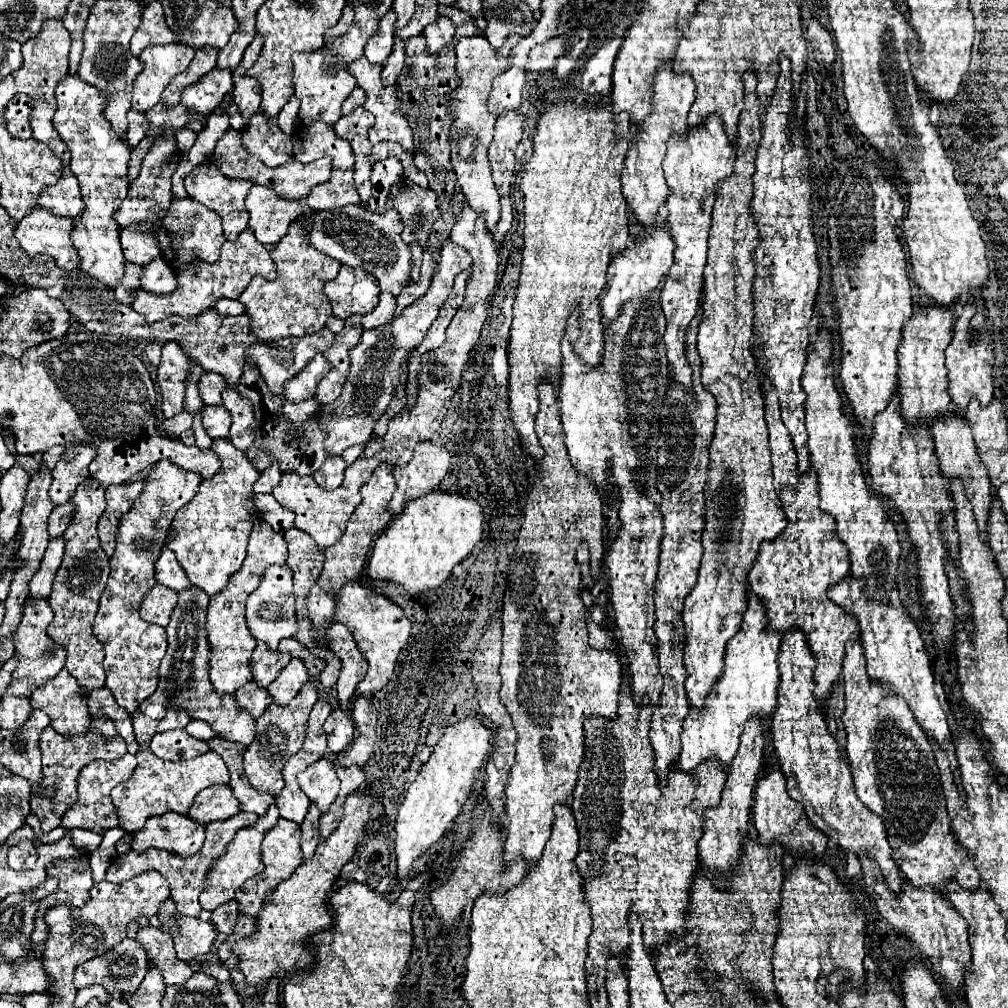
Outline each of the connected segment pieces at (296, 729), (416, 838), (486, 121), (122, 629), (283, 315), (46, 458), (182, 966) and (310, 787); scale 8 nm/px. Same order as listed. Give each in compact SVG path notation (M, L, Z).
M305 683L303 689L291 699L289 705L279 707L275 703L271 703L265 713L257 719L257 733L255 733L255 741L247 747L245 751L245 775L251 783L251 787L259 793L269 793L269 795L277 795L283 789L283 775L281 769L285 765L285 761L295 755L303 741L305 741L305 731L307 731L307 719L309 713L313 709L317 701L317 689L313 683Z
M467 717L465 721L449 727L441 741L435 745L429 761L419 771L417 779L411 783L405 801L399 807L395 825L395 853L397 853L397 879L401 881L413 867L413 861L427 851L435 841L439 841L453 825L461 807L465 805L473 783L485 765L487 753L491 749L491 729L487 729L479 719Z
M511 33L499 49L493 49L483 35L475 37L461 37L455 43L457 55L457 77L459 85L449 93L449 113L453 117L453 125L449 129L449 147L451 147L451 167L457 175L457 183L473 209L483 209L487 215L487 227L497 225L500 219L500 196L497 193L491 165L487 157L487 147L493 139L495 117L487 109L487 97L491 93L493 79L507 69L507 55L509 51L523 39L521 35Z
M161 459L147 475L147 485L143 487L139 499L135 499L129 513L119 519L119 533L115 537L117 547L109 559L111 573L99 599L93 633L103 643L105 651L105 687L113 693L117 705L127 713L135 713L139 703L155 693L159 663L167 649L165 629L139 617L139 601L147 595L147 589L155 585L155 561L165 545L167 529L175 513L195 497L199 483L199 473L183 471L177 465L171 465L171 461Z
M297 219L291 223L287 235L275 245L271 257L277 257L277 279L268 281L260 275L253 277L239 301L245 305L245 315L253 319L251 333L263 343L281 337L303 337L317 333L333 315L329 297L323 287L335 279L341 263L323 251L317 251L307 239L309 227Z
M57 445L57 447L51 447L49 451L45 451L43 453L43 463L47 465L47 469L55 469L55 465L57 465L57 461L59 461L59 457L61 457L61 453L65 451L65 447L61 447L61 445Z
M147 925L137 933L135 941L145 949L147 959L161 971L167 985L183 985L193 975L189 963L183 963L175 957L173 939L167 931Z
M329 759L309 765L305 771L297 775L297 779L299 779L299 787L303 789L303 793L311 801L315 801L321 811L327 811L327 807L333 803L333 799L339 793L339 779Z

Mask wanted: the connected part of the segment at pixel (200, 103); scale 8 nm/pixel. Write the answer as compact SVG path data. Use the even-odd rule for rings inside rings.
M213 67L207 75L203 75L197 83L189 85L183 89L181 93L181 103L199 113L199 121L195 125L187 125L187 129L191 129L193 133L199 133L205 125L203 119L207 119L207 115L219 107L219 103L223 101L223 97L233 89L233 71L231 69L223 69L223 67Z

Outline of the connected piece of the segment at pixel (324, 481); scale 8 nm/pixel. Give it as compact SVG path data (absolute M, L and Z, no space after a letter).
M327 457L327 461L321 465L321 469L313 473L313 479L323 489L337 489L343 483L345 467L347 465L345 465L345 461L341 457Z

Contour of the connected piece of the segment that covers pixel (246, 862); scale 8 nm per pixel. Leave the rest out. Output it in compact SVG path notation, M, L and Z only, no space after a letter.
M273 803L265 815L259 815L259 819L251 825L251 827L243 827L235 833L233 841L227 845L227 851L215 861L215 865L211 867L205 883L203 883L203 891L199 895L199 903L203 909L207 911L215 911L219 905L231 901L235 897L235 891L239 889L239 885L243 885L243 881L255 877L257 873L263 871L263 863L261 863L261 841L265 837L265 833L277 823L279 819L279 809Z

